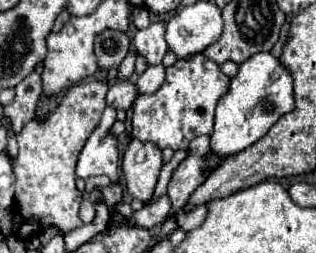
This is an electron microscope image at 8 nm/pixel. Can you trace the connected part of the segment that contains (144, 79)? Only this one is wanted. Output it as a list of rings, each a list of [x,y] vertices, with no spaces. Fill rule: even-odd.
[[[162,64],[148,66],[146,72],[136,82],[138,94],[154,94],[162,86],[162,82],[164,82],[164,66]]]

